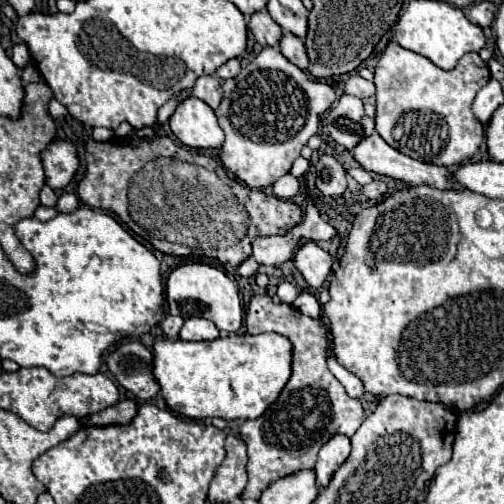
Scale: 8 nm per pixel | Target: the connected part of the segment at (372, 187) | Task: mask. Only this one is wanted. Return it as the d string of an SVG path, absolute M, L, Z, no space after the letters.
M374 178L370 184L366 184L366 186L362 188L362 192L364 192L368 198L372 198L372 200L382 200L384 194L386 194L386 190L388 190L388 186L386 186L384 180L380 180L380 178Z

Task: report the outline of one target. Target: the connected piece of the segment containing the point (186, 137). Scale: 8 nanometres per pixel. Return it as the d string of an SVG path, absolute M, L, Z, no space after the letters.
M186 98L170 118L174 136L190 148L220 148L224 132L218 126L214 110L196 98Z

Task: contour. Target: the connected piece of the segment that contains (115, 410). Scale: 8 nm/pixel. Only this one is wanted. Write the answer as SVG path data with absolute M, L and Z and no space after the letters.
M120 400L114 406L108 406L106 410L92 414L86 418L88 426L110 426L110 424L128 424L132 416L136 416L138 402L134 400Z

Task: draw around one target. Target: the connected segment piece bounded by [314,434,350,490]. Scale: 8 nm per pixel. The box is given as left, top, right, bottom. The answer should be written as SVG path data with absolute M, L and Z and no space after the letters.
M342 434L330 438L322 446L322 450L318 454L316 468L314 468L318 490L324 490L330 484L334 472L344 464L344 460L348 456L350 456L350 440L346 436L342 436Z

